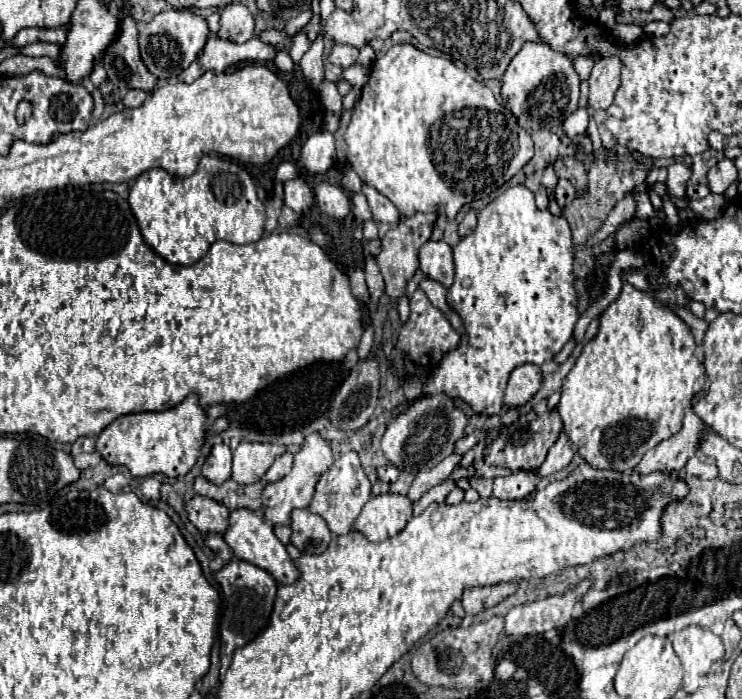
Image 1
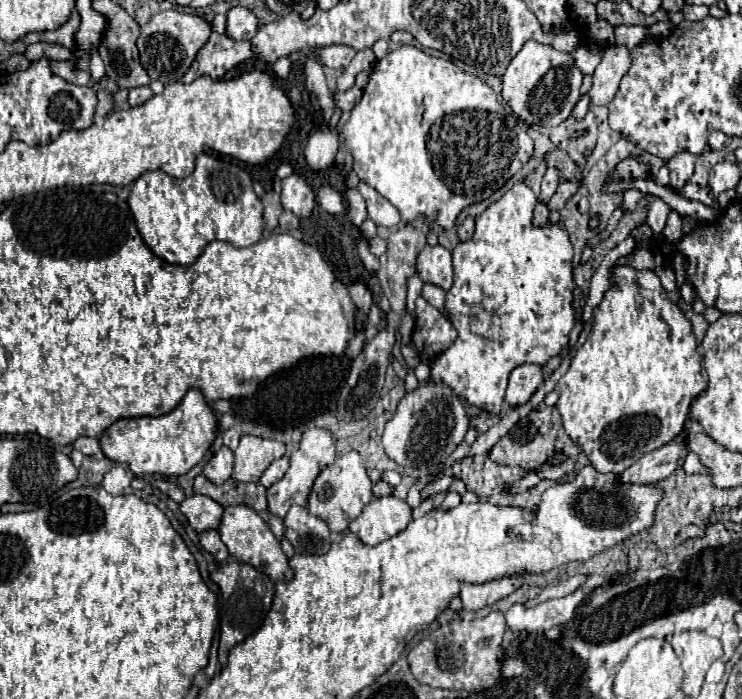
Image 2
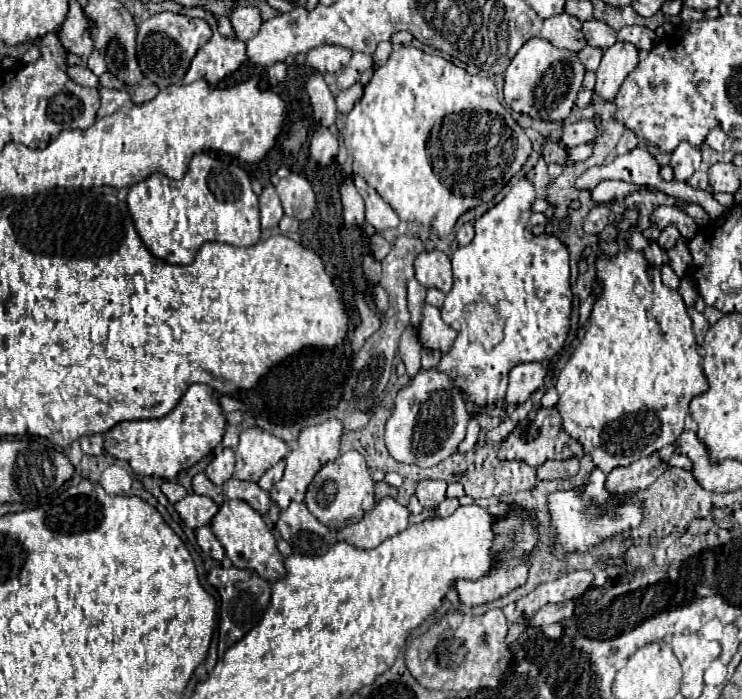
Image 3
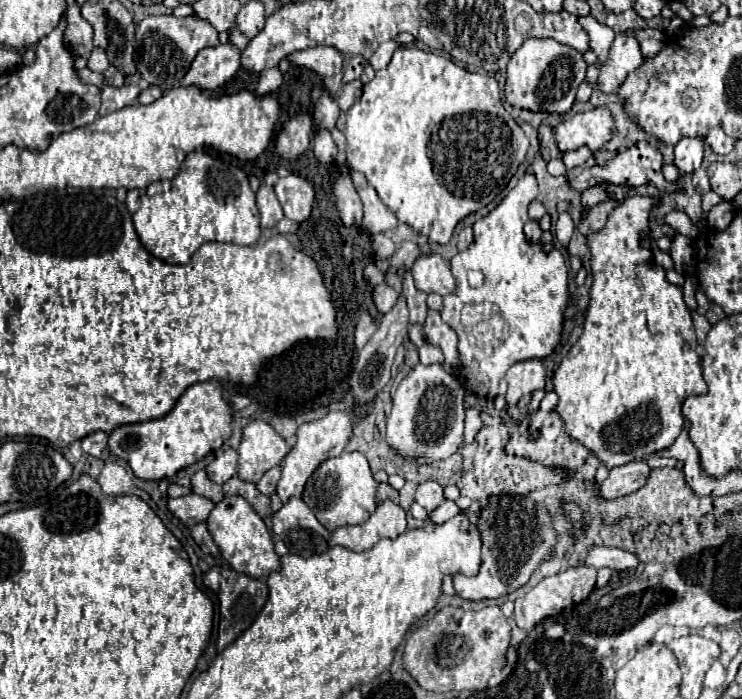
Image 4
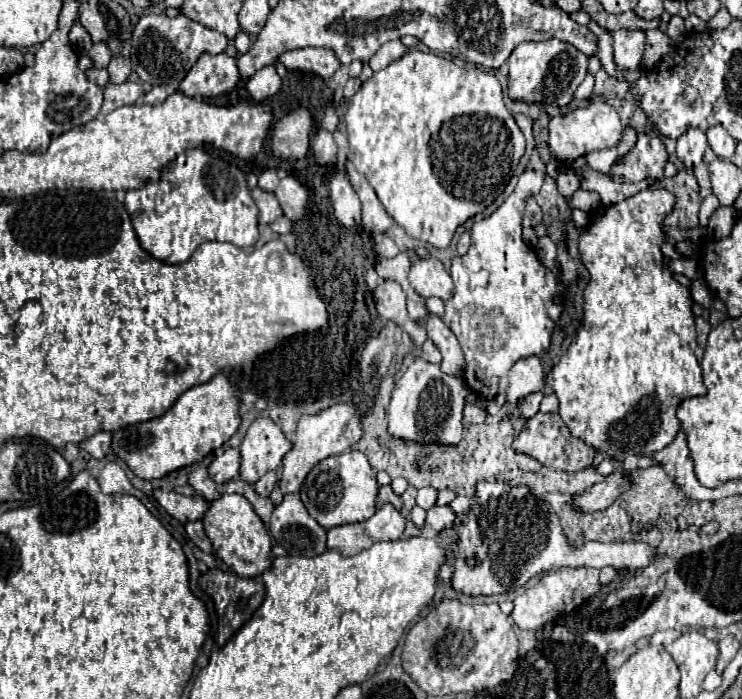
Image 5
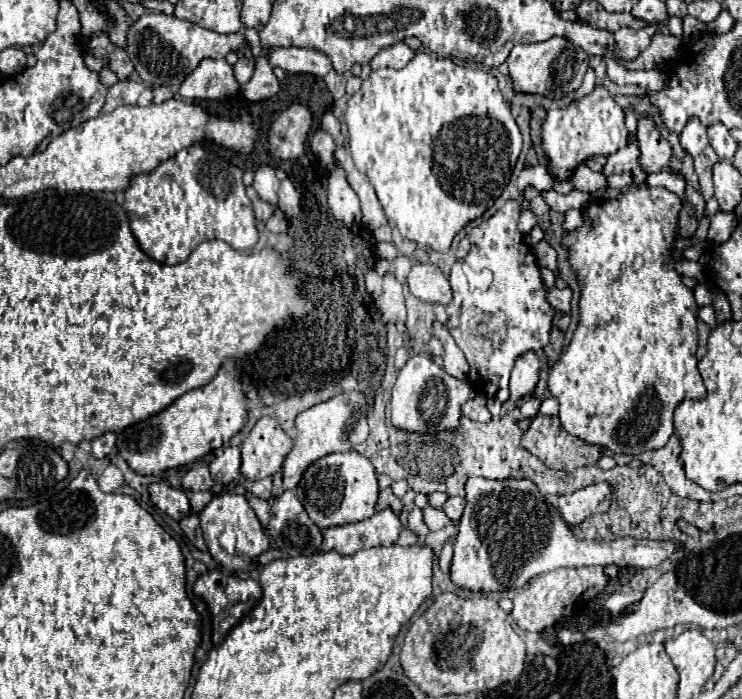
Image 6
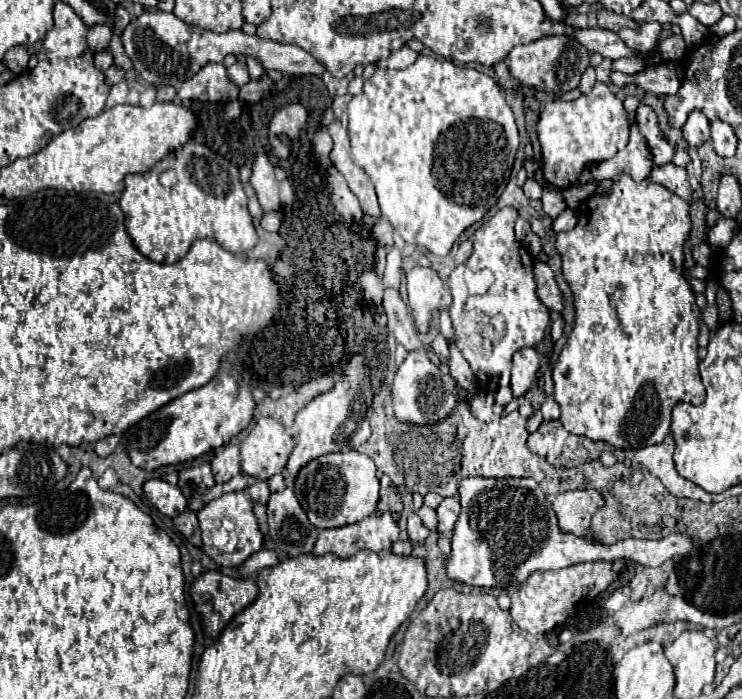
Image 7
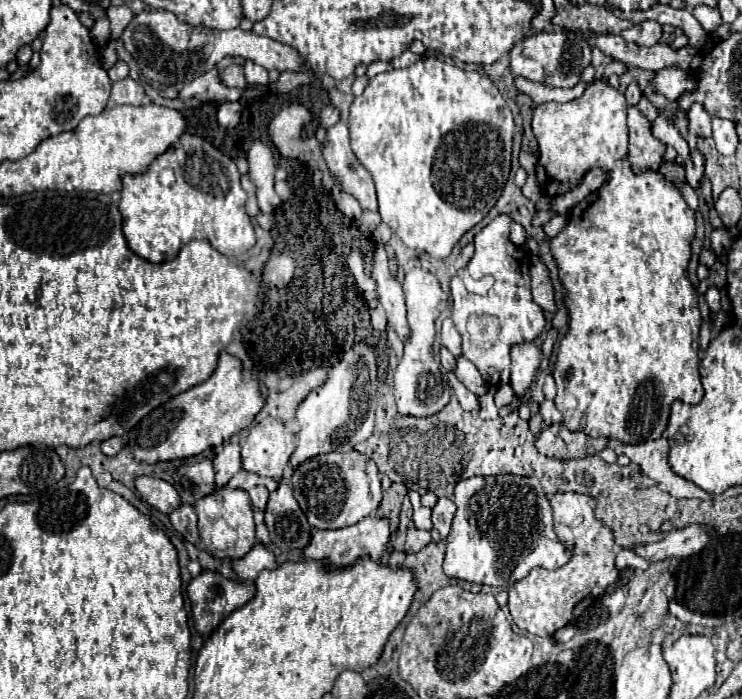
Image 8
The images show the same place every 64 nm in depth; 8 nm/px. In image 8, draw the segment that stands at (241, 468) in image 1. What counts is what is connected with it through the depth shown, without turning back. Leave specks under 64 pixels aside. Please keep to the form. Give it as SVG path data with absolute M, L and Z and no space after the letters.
M268 416L250 430L246 444L242 446L242 466L248 472L256 472L258 476L282 478L282 470L290 462L290 456L296 448L296 442L298 442L296 436L284 428L282 420Z

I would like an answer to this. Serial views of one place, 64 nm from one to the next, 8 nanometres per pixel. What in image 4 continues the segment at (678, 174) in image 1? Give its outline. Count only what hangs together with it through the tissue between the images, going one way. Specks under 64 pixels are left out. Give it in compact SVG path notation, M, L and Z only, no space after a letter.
M694 136L694 138L682 138L674 146L674 164L678 166L680 174L694 172L702 164L702 154L704 154L704 138Z

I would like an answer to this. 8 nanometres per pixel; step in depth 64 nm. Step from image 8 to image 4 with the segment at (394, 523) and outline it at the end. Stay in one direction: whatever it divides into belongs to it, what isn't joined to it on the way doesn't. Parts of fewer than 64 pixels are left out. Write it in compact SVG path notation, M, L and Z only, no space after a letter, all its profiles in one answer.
M380 484L380 486L378 486L378 504L384 502L384 500L392 500L392 502L396 502L396 504L400 502L400 500L398 500L398 492L396 492L390 484Z

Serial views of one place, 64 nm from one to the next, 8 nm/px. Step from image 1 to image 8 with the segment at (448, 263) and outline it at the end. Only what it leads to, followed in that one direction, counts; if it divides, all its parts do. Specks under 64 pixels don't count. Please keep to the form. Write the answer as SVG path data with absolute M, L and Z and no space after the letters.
M416 268L406 272L404 278L404 298L406 298L406 320L408 320L408 338L404 340L404 356L400 360L400 364L394 370L394 396L396 396L396 404L398 404L398 412L400 414L410 414L410 416L428 416L428 414L436 414L438 410L442 410L448 404L448 392L444 392L444 380L438 368L438 362L434 358L434 338L436 338L436 318L440 316L440 312L446 308L448 304L448 296L442 292L436 276L424 268Z

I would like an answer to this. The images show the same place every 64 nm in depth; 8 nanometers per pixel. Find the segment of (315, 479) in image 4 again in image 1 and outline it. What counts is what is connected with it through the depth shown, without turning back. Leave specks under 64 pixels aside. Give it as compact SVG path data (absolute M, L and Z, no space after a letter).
M348 452L334 460L334 464L320 476L316 484L316 492L308 510L326 520L332 534L348 534L352 530L352 522L358 518L362 506L370 500L370 480L362 470L360 458L356 452Z

